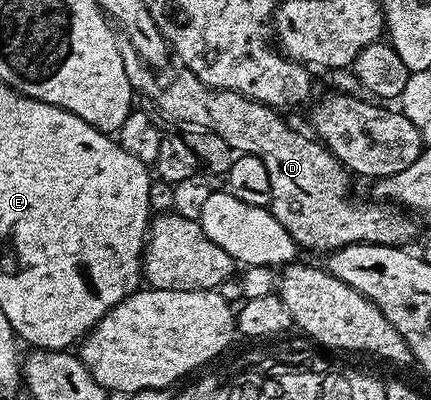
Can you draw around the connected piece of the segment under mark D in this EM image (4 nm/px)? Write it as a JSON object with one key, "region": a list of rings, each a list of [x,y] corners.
{"region":[[[128,40],[119,41],[118,47],[128,84],[132,84],[135,95],[152,100],[159,115],[162,113],[164,117],[171,118],[174,124],[199,126],[216,132],[216,136],[220,136],[220,140],[228,140],[238,154],[251,154],[264,160],[268,181],[272,184],[272,200],[268,209],[303,251],[333,252],[341,246],[357,242],[402,246],[413,236],[415,219],[405,209],[382,200],[375,201],[375,206],[369,206],[366,202],[350,198],[350,171],[317,137],[293,130],[278,115],[281,113],[275,107],[265,106],[235,90],[213,90],[188,69],[183,69],[182,74],[172,75],[165,82],[158,75],[161,73],[145,62]]]}

